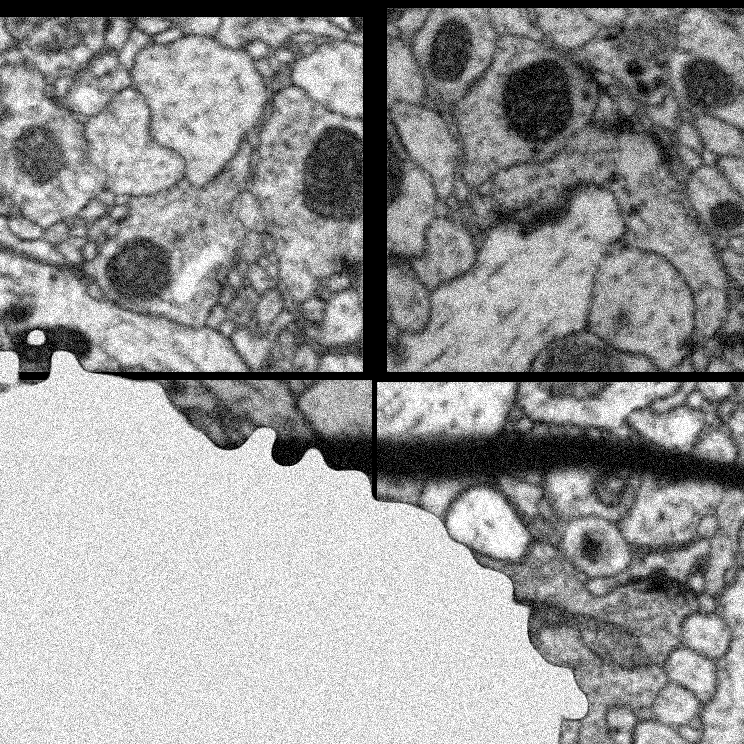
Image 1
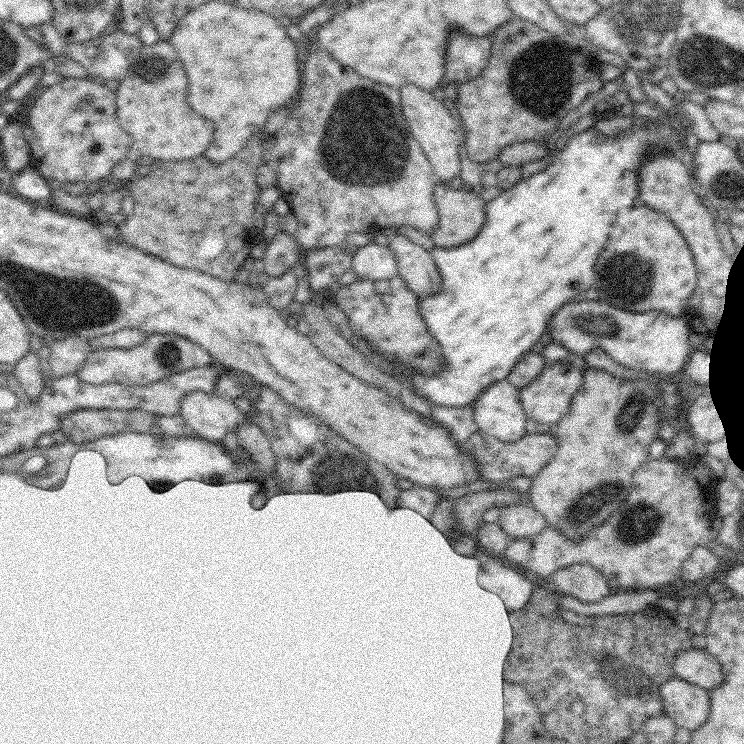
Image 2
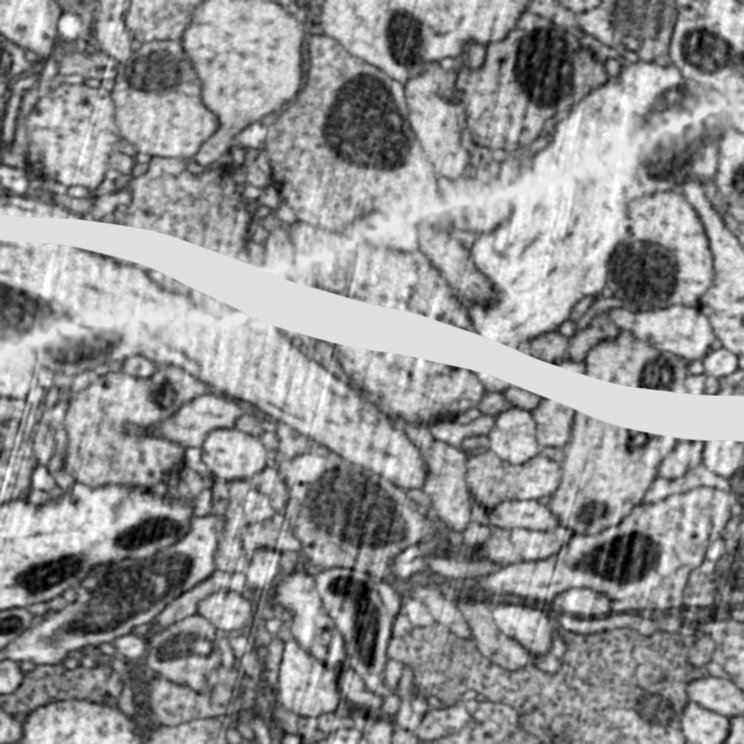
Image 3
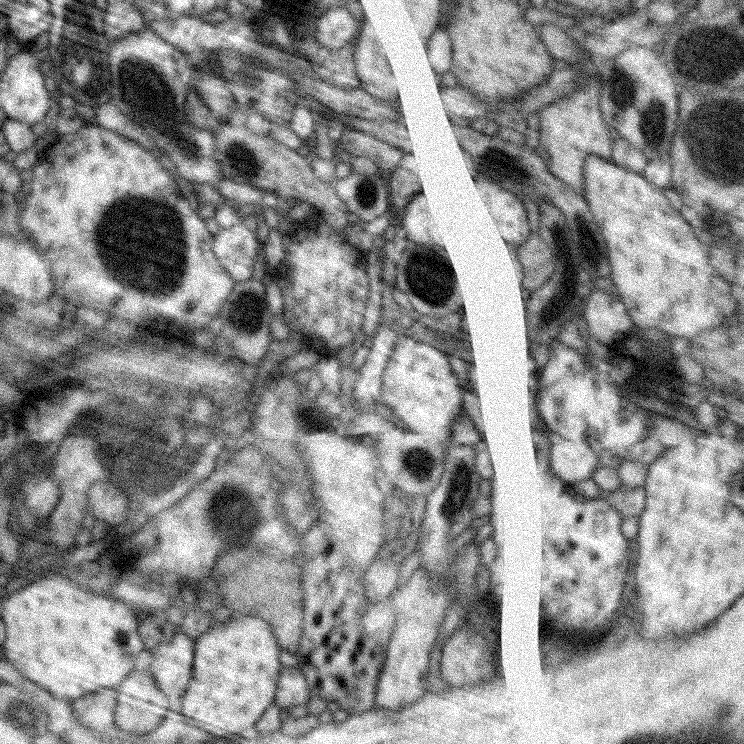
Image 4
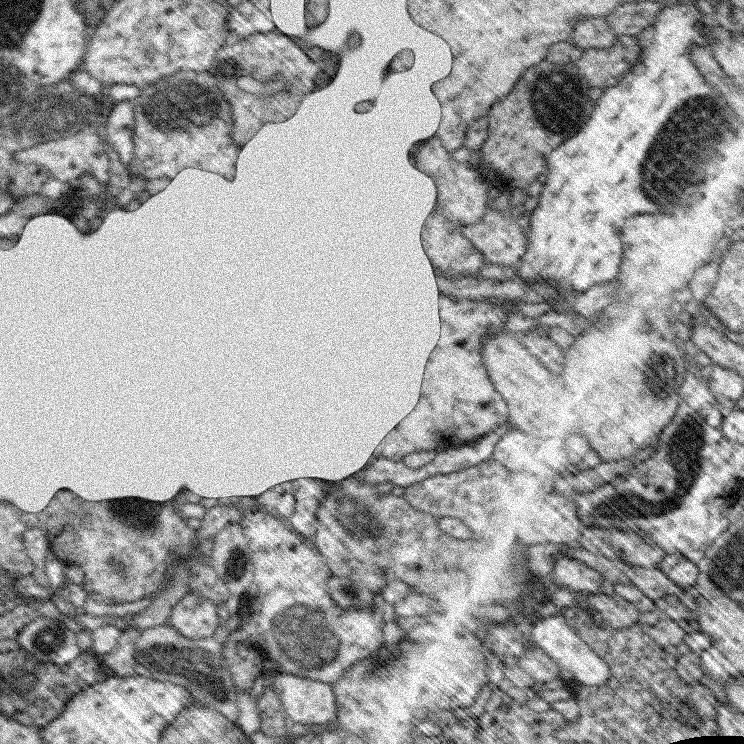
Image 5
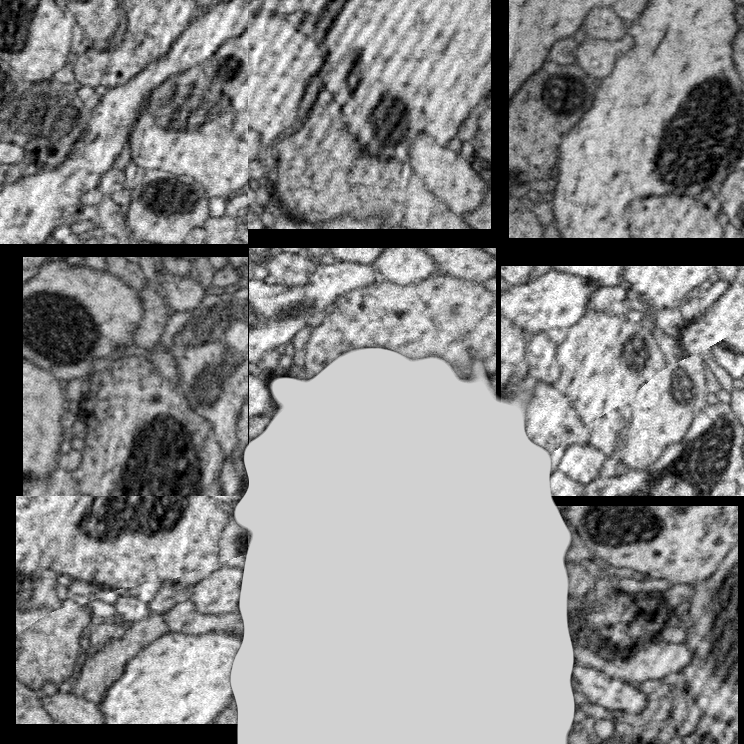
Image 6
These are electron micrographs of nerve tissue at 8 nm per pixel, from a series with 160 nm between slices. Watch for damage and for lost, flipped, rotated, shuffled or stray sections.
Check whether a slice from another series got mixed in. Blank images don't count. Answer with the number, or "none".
4

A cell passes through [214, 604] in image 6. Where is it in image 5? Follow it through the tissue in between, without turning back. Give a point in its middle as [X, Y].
[196, 618]

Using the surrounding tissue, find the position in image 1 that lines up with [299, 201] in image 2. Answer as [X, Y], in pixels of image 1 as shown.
[278, 243]

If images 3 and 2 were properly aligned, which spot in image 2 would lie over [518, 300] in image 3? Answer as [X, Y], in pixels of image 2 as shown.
[504, 317]

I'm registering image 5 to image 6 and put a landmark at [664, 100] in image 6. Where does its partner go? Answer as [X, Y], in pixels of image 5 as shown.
[662, 112]

